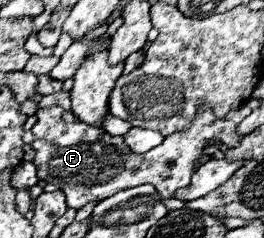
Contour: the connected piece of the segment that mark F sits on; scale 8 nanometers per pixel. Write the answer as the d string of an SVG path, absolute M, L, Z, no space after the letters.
M61 107L39 109L37 123L31 129L35 135L31 147L35 149L33 163L37 167L37 177L45 179L47 183L57 181L57 187L67 197L67 205L73 209L81 209L89 201L101 201L117 191L143 183L151 183L163 199L173 197L177 189L189 185L191 175L197 169L197 161L205 149L205 141L221 139L221 143L227 147L239 145L237 127L231 121L217 119L211 109L201 111L189 129L165 137L159 147L143 155L129 153L123 137L113 137L105 129L81 125L81 121L67 123L63 121L61 113Z

